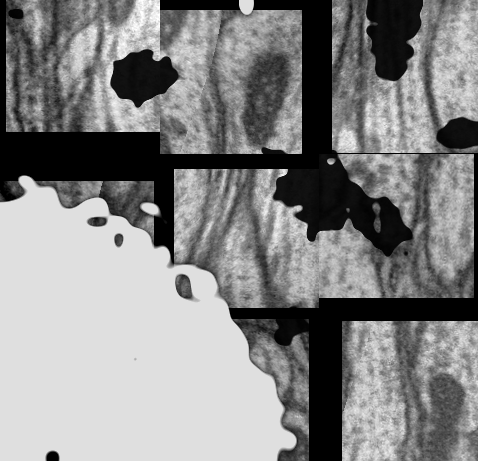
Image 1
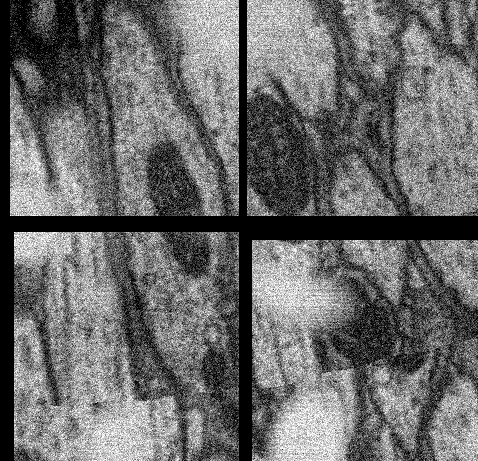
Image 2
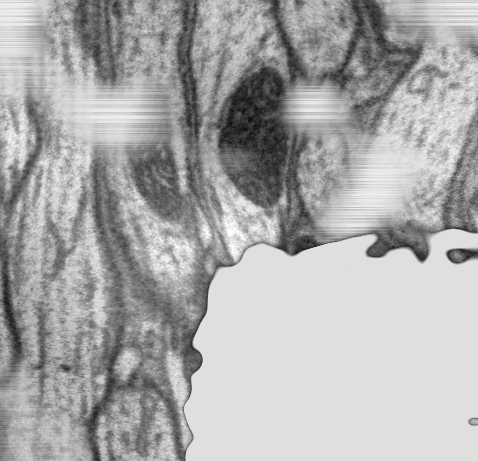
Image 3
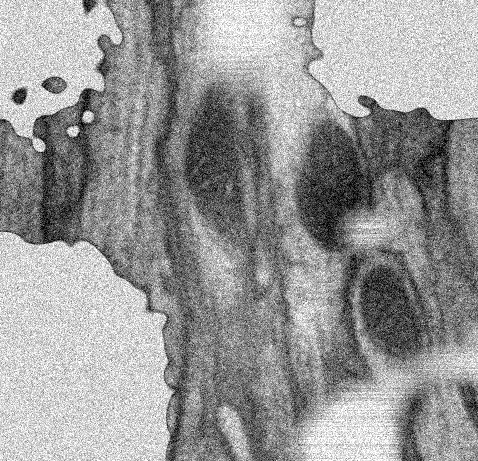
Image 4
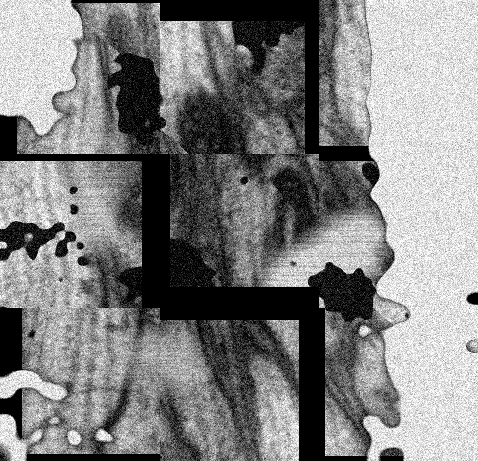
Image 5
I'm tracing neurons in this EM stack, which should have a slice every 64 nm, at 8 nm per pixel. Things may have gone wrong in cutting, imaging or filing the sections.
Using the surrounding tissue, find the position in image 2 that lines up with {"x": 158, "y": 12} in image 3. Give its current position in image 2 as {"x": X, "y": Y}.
{"x": 147, "y": 38}

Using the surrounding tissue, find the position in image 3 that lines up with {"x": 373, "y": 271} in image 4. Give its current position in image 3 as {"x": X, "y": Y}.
{"x": 298, "y": 230}

